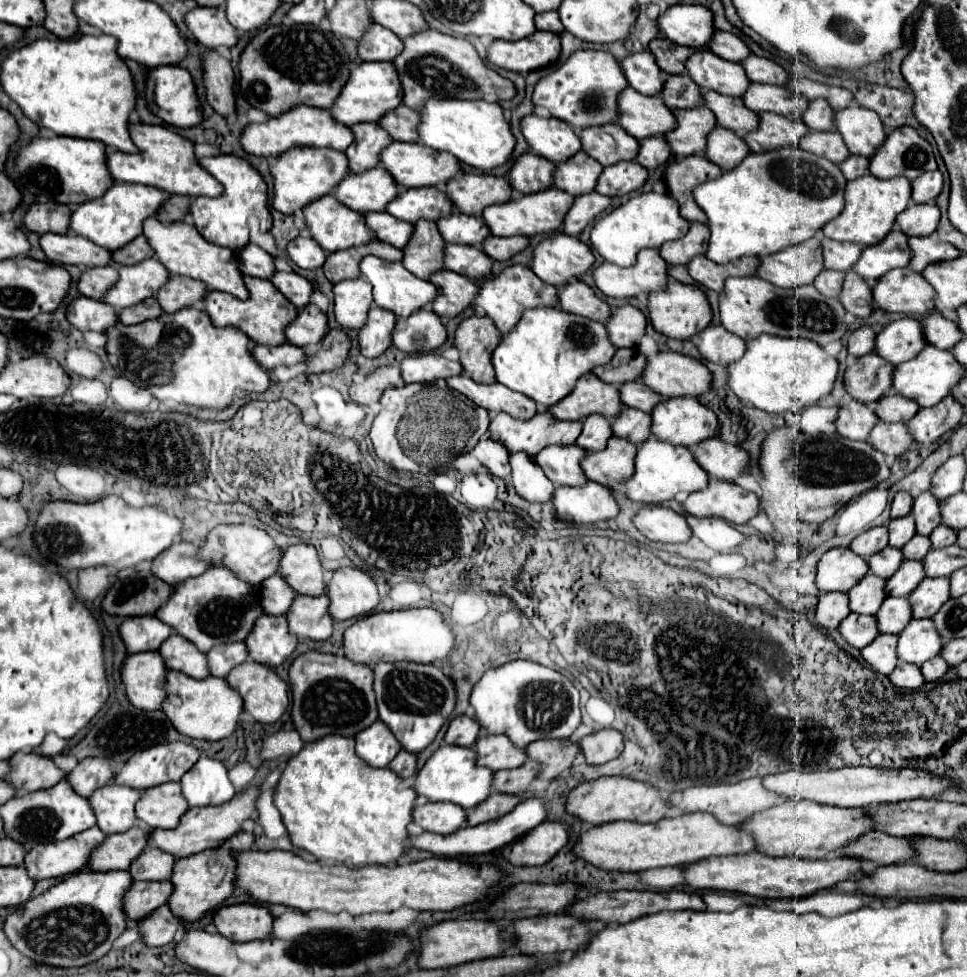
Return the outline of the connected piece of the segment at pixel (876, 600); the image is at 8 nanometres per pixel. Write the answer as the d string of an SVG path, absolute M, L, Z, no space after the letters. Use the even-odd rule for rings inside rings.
M866 574L854 588L850 588L850 592L846 592L850 596L850 612L876 614L882 600L886 598L884 584L886 584L884 578Z

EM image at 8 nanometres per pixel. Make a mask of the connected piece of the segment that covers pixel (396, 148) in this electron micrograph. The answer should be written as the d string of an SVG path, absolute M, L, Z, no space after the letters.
M390 142L380 152L380 164L384 164L386 172L394 178L394 182L398 186L406 186L406 188L446 184L450 178L454 178L460 172L458 160L454 156L450 156L448 152L438 152L434 148L426 148L418 142Z

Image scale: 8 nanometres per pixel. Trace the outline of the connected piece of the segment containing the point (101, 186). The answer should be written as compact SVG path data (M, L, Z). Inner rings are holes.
M34 136L18 150L14 166L18 186L26 188L32 184L32 194L38 200L48 198L66 206L98 198L110 188L110 184L114 184L114 178L106 168L106 146L96 140L82 140L72 136Z

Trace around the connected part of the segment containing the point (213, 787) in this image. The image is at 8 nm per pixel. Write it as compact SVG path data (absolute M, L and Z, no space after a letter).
M202 754L194 768L182 776L180 784L190 806L224 804L236 794L232 782L228 780L226 766L220 760L208 758L206 754Z

